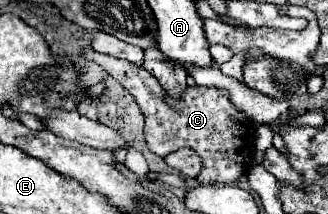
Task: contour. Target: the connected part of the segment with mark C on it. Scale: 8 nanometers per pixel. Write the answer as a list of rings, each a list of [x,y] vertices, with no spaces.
[[[89,46],[81,50],[81,56],[87,60],[97,62],[109,76],[113,76],[117,82],[121,82],[135,102],[139,104],[143,116],[145,116],[145,140],[151,152],[159,156],[167,156],[183,146],[193,148],[201,160],[203,160],[203,170],[197,176],[201,184],[205,182],[235,182],[247,170],[251,168],[253,160],[253,138],[255,138],[255,126],[245,118],[233,104],[227,100],[227,94],[217,88],[201,88],[201,86],[191,86],[185,90],[181,102],[175,108],[165,106],[163,102],[163,90],[161,84],[145,70],[133,66],[133,62],[125,62],[123,58],[113,58],[101,52],[93,52]]]

